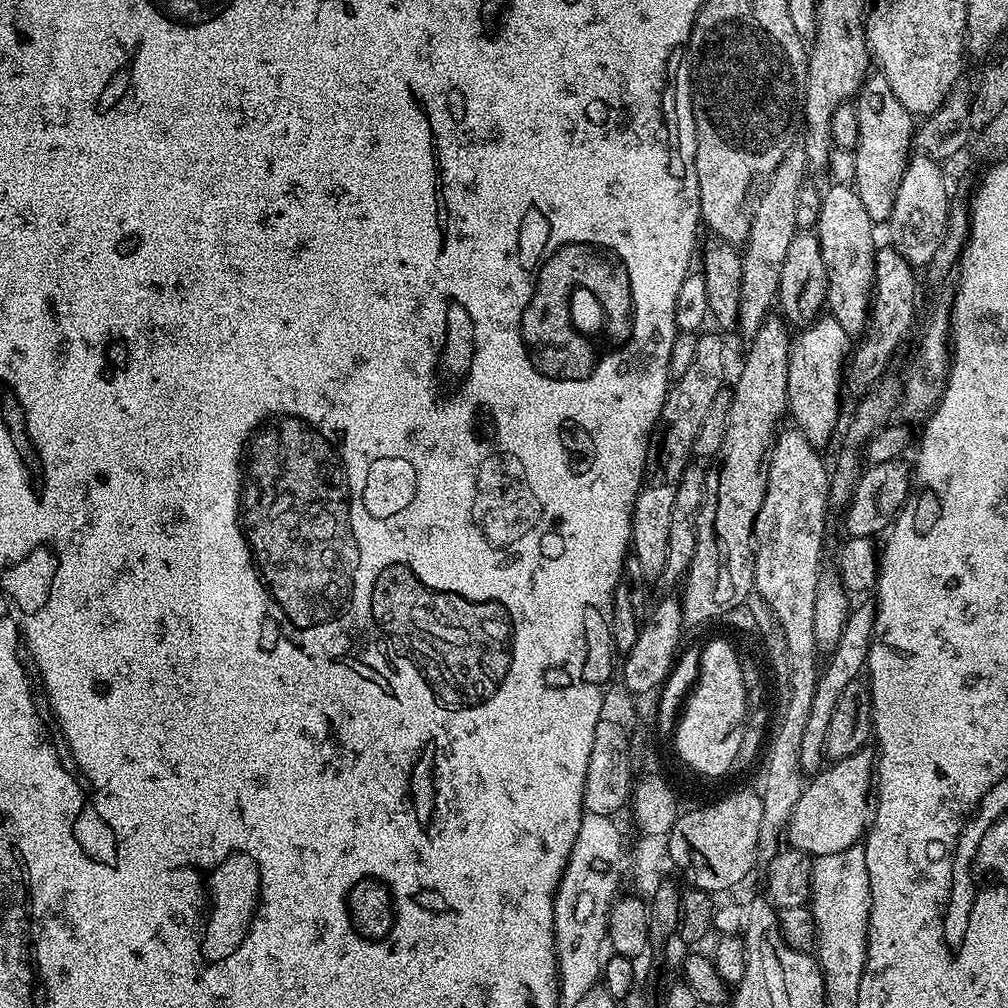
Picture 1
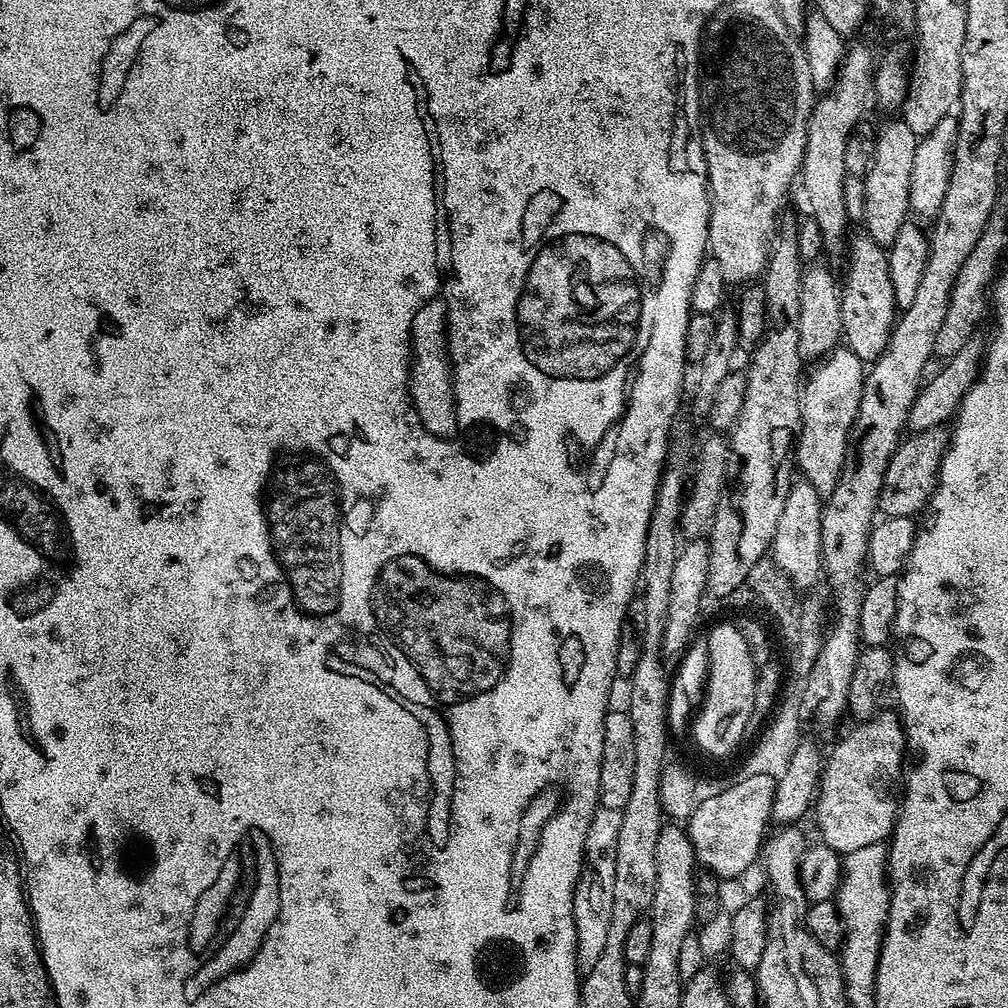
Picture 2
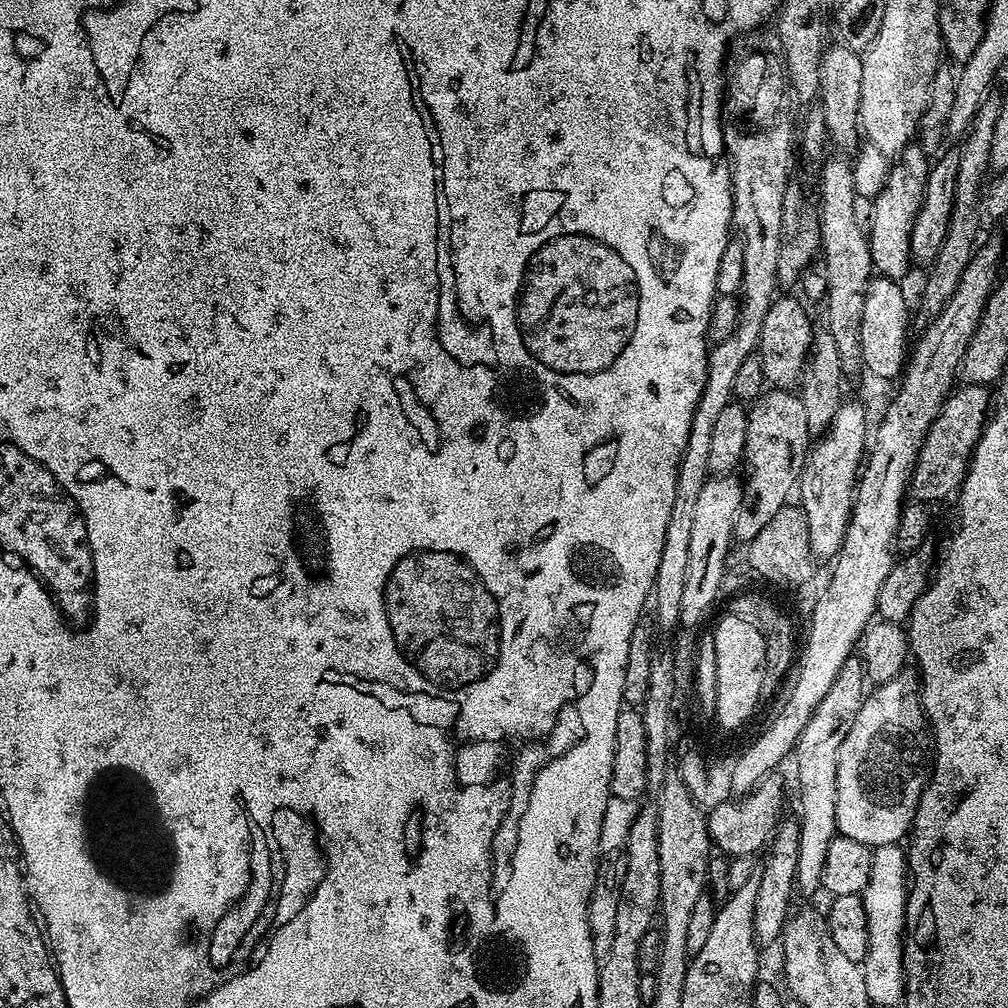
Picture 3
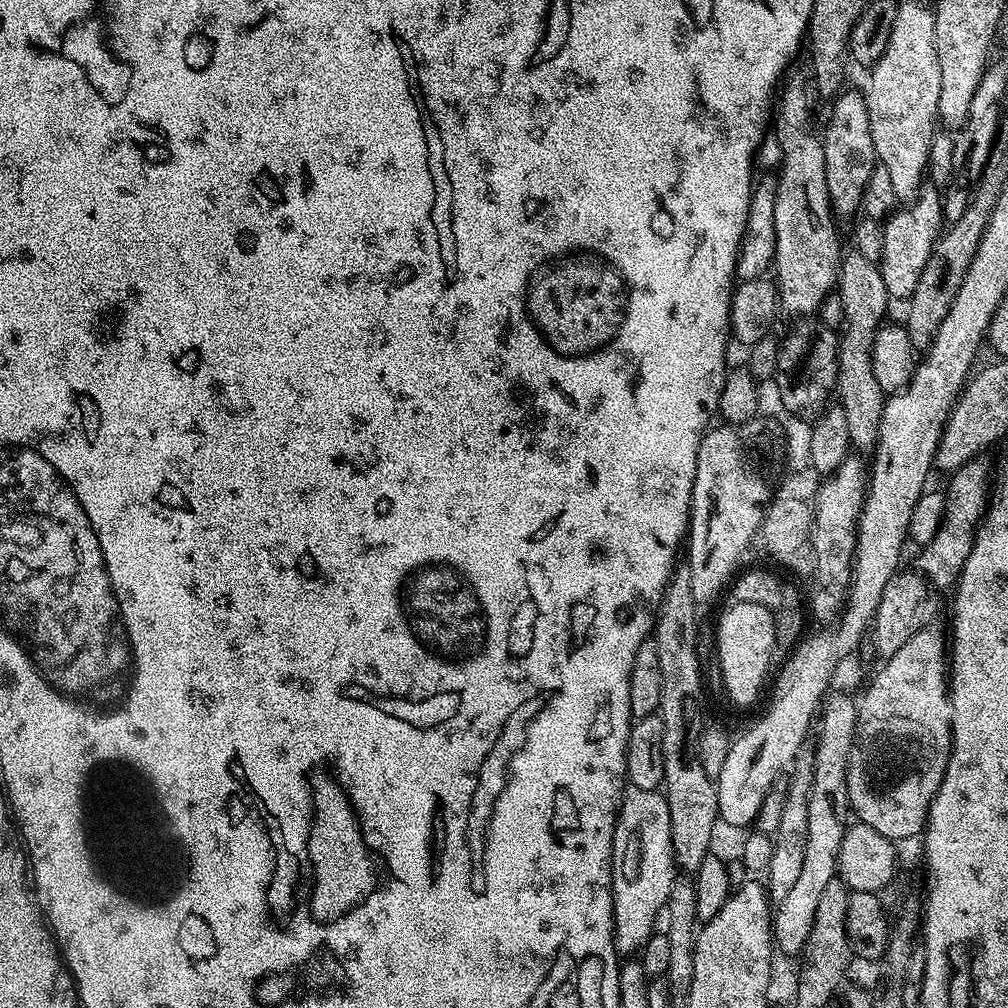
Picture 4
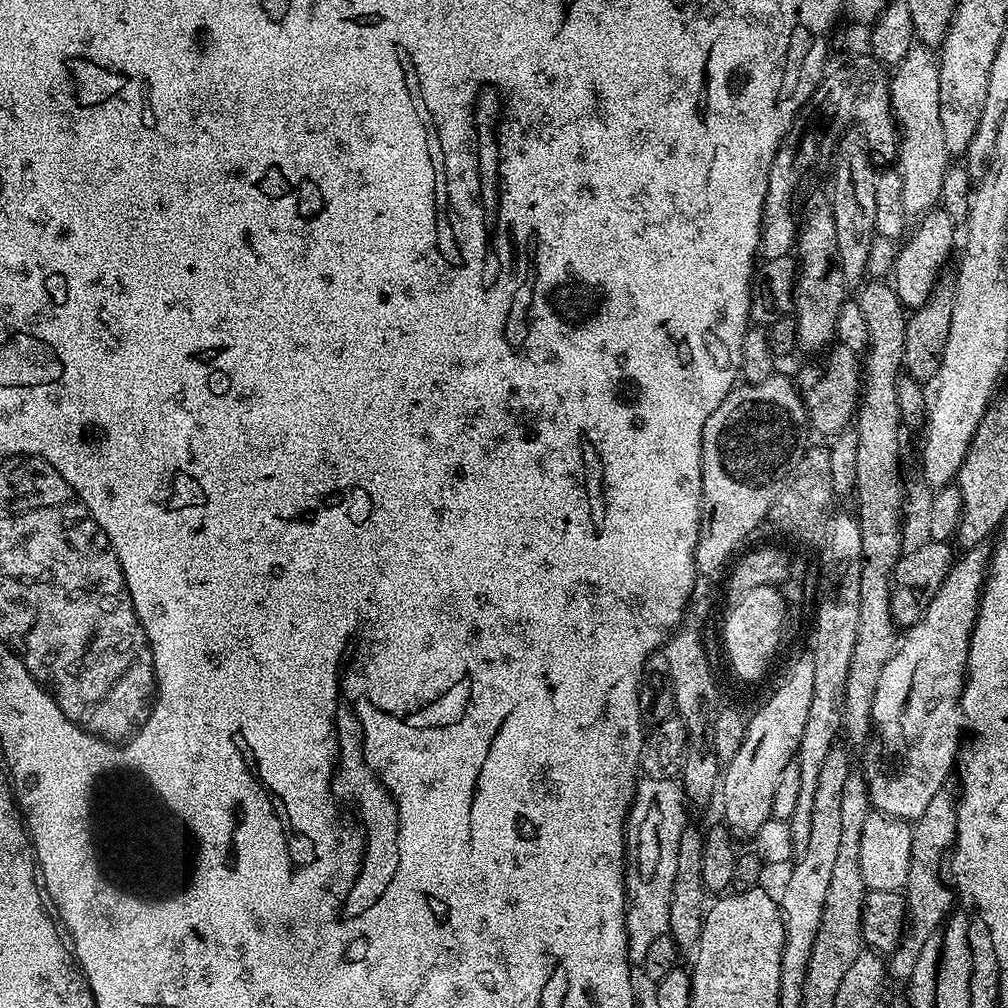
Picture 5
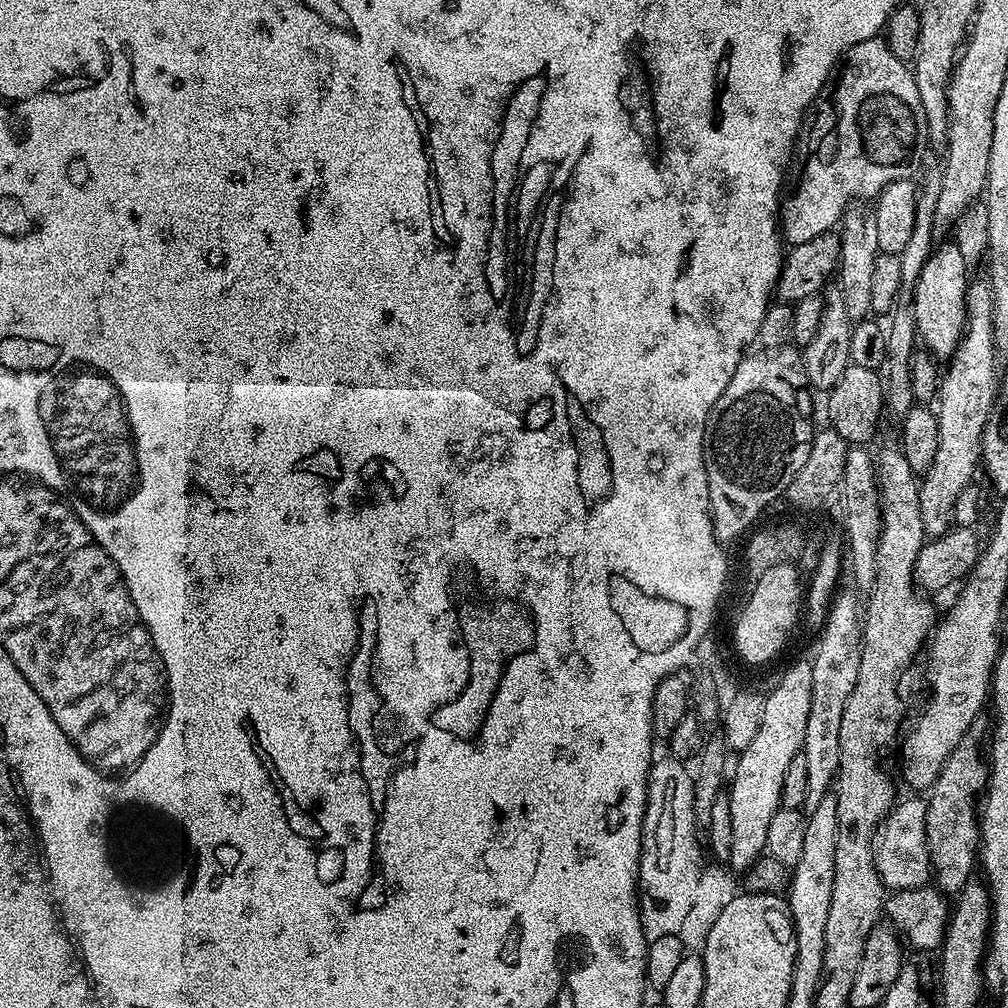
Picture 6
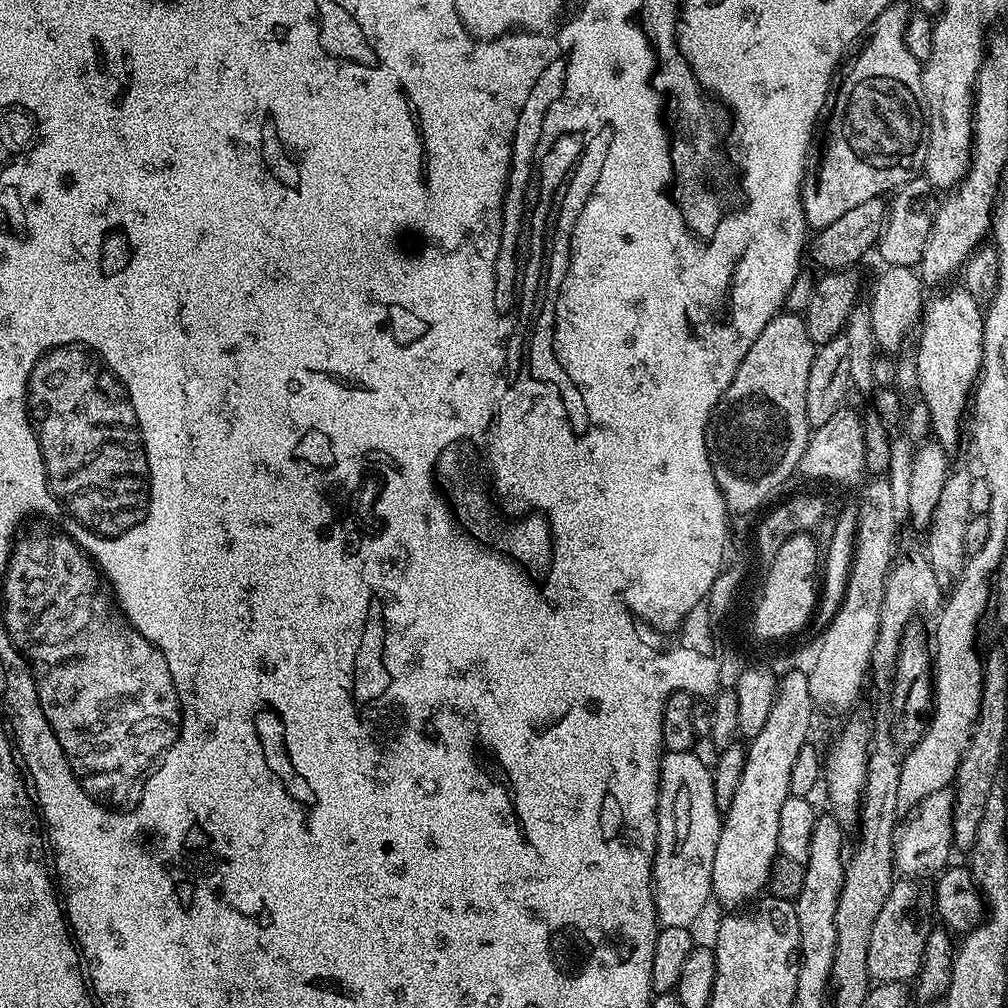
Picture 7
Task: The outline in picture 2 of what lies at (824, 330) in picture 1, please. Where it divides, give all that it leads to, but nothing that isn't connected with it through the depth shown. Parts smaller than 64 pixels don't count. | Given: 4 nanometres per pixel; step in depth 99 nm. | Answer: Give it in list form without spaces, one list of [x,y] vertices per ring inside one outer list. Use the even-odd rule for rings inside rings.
[[[838,346],[828,353],[823,360],[811,365],[812,373],[807,373],[800,389],[800,431],[794,449],[794,464],[803,479],[821,497],[827,498],[838,482],[838,474],[842,470],[842,462],[848,445],[848,435],[852,429],[854,418],[858,414],[858,402],[862,402],[862,386],[866,375],[865,361],[858,358],[847,346]]]

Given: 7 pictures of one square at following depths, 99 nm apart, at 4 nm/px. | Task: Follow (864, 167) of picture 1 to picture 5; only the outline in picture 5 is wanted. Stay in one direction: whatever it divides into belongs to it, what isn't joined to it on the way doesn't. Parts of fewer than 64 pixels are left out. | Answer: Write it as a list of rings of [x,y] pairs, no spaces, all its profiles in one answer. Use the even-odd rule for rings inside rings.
[[[943,210],[928,211],[919,217],[916,225],[918,225],[917,228],[914,229],[915,227],[913,227],[907,233],[903,243],[899,245],[894,269],[896,293],[900,303],[908,310],[915,310],[923,306],[934,287],[938,284],[938,279],[936,278],[939,276],[944,263],[947,262],[948,255],[952,252],[952,247],[954,247],[954,252],[958,244],[958,232],[956,236],[958,224],[948,212]]]

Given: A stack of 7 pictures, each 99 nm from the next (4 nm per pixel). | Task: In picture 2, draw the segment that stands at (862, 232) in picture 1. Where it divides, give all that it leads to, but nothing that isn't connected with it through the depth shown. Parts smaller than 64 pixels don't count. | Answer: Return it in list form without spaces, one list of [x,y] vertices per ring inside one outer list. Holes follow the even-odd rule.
[[[866,234],[853,235],[846,244],[848,277],[839,285],[843,343],[865,362],[877,360],[886,350],[898,315],[894,286],[890,282],[888,253]]]

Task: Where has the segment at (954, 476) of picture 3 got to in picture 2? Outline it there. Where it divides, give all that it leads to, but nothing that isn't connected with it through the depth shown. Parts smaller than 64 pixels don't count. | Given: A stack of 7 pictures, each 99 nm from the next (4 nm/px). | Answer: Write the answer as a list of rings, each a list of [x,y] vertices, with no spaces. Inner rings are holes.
[[[938,426],[931,427],[930,430],[911,433],[901,441],[899,447],[896,448],[895,453],[891,456],[886,472],[883,475],[883,488],[880,490],[877,507],[884,516],[915,517],[923,507],[927,507],[939,480],[941,460],[948,448],[949,439],[949,431],[945,427]]]

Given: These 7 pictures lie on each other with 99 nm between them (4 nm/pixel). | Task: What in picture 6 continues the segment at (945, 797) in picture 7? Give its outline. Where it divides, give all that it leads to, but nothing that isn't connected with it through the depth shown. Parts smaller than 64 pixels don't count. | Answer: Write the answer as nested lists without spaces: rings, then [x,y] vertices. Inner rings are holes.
[[[923,799],[903,800],[892,805],[892,811],[884,819],[876,837],[876,869],[885,889],[892,892],[923,888],[932,876],[932,863],[926,842],[927,803]]]

